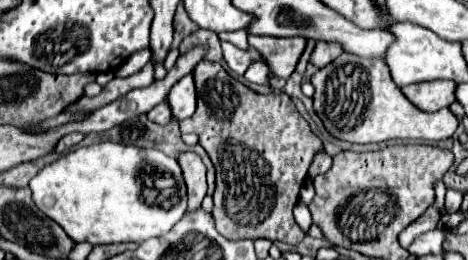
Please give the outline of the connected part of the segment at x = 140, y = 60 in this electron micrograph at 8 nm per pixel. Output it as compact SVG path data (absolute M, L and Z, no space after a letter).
M140 50L140 52L134 52L118 70L116 70L116 76L132 76L136 74L138 70L142 70L150 60L150 52L148 50Z

